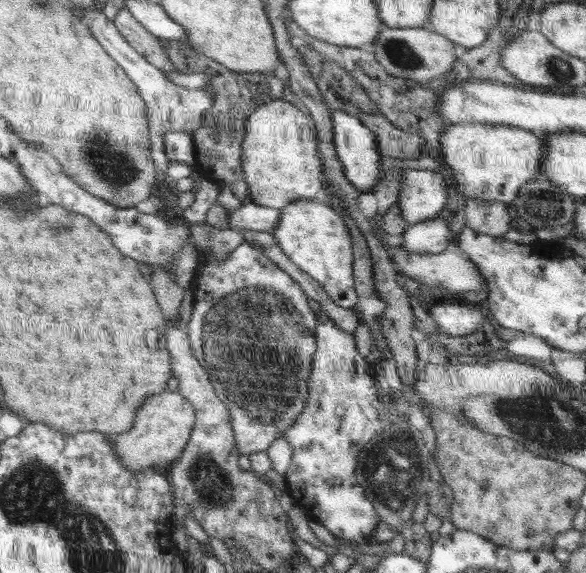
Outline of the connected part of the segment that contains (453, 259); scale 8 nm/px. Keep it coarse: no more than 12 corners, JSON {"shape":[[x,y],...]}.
{"shape":[[452,243],[436,254],[391,246],[397,270],[440,294],[478,292],[476,264]]}

